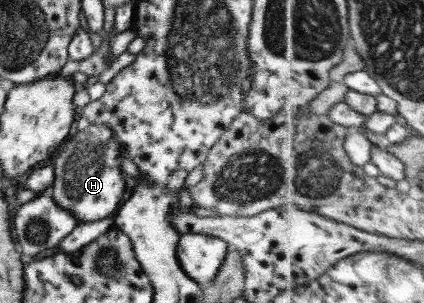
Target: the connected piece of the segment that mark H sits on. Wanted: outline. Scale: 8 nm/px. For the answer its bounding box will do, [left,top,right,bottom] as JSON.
[49,125,125,222]

